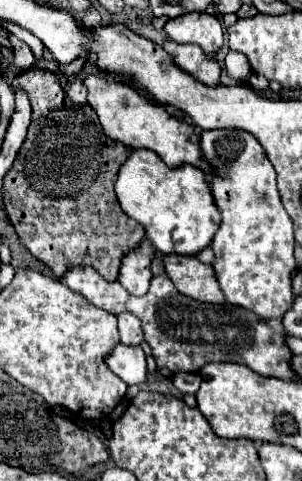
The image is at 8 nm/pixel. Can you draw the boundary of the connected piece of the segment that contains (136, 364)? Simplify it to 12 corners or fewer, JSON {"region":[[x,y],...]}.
{"region":[[116,344],[106,366],[128,386],[146,380],[140,346]]}

